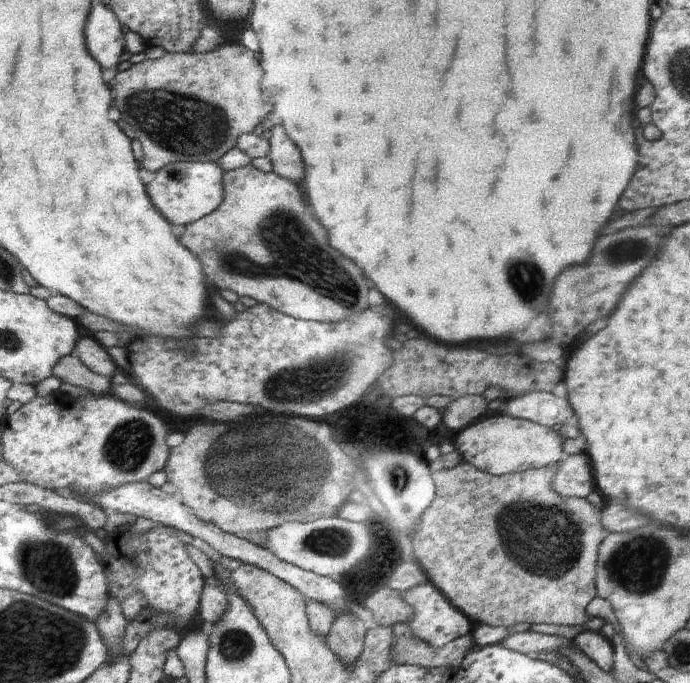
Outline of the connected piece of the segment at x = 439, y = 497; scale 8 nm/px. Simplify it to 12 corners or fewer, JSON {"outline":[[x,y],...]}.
{"outline":[[560,462],[434,469],[416,562],[470,620],[578,626],[610,534]]}

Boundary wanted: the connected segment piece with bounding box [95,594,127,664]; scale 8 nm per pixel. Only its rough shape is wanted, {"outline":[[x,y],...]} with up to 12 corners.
{"outline":[[109,594],[105,609],[95,620],[103,640],[117,656],[127,623],[118,597]]}

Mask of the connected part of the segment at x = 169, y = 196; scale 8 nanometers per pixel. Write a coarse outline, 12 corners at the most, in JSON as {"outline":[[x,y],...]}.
{"outline":[[179,160],[146,184],[173,226],[192,224],[223,201],[214,161]]}

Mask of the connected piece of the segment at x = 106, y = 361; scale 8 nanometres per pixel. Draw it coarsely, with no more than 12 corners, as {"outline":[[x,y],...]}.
{"outline":[[88,333],[76,355],[92,372],[109,379],[116,364],[107,349]]}

